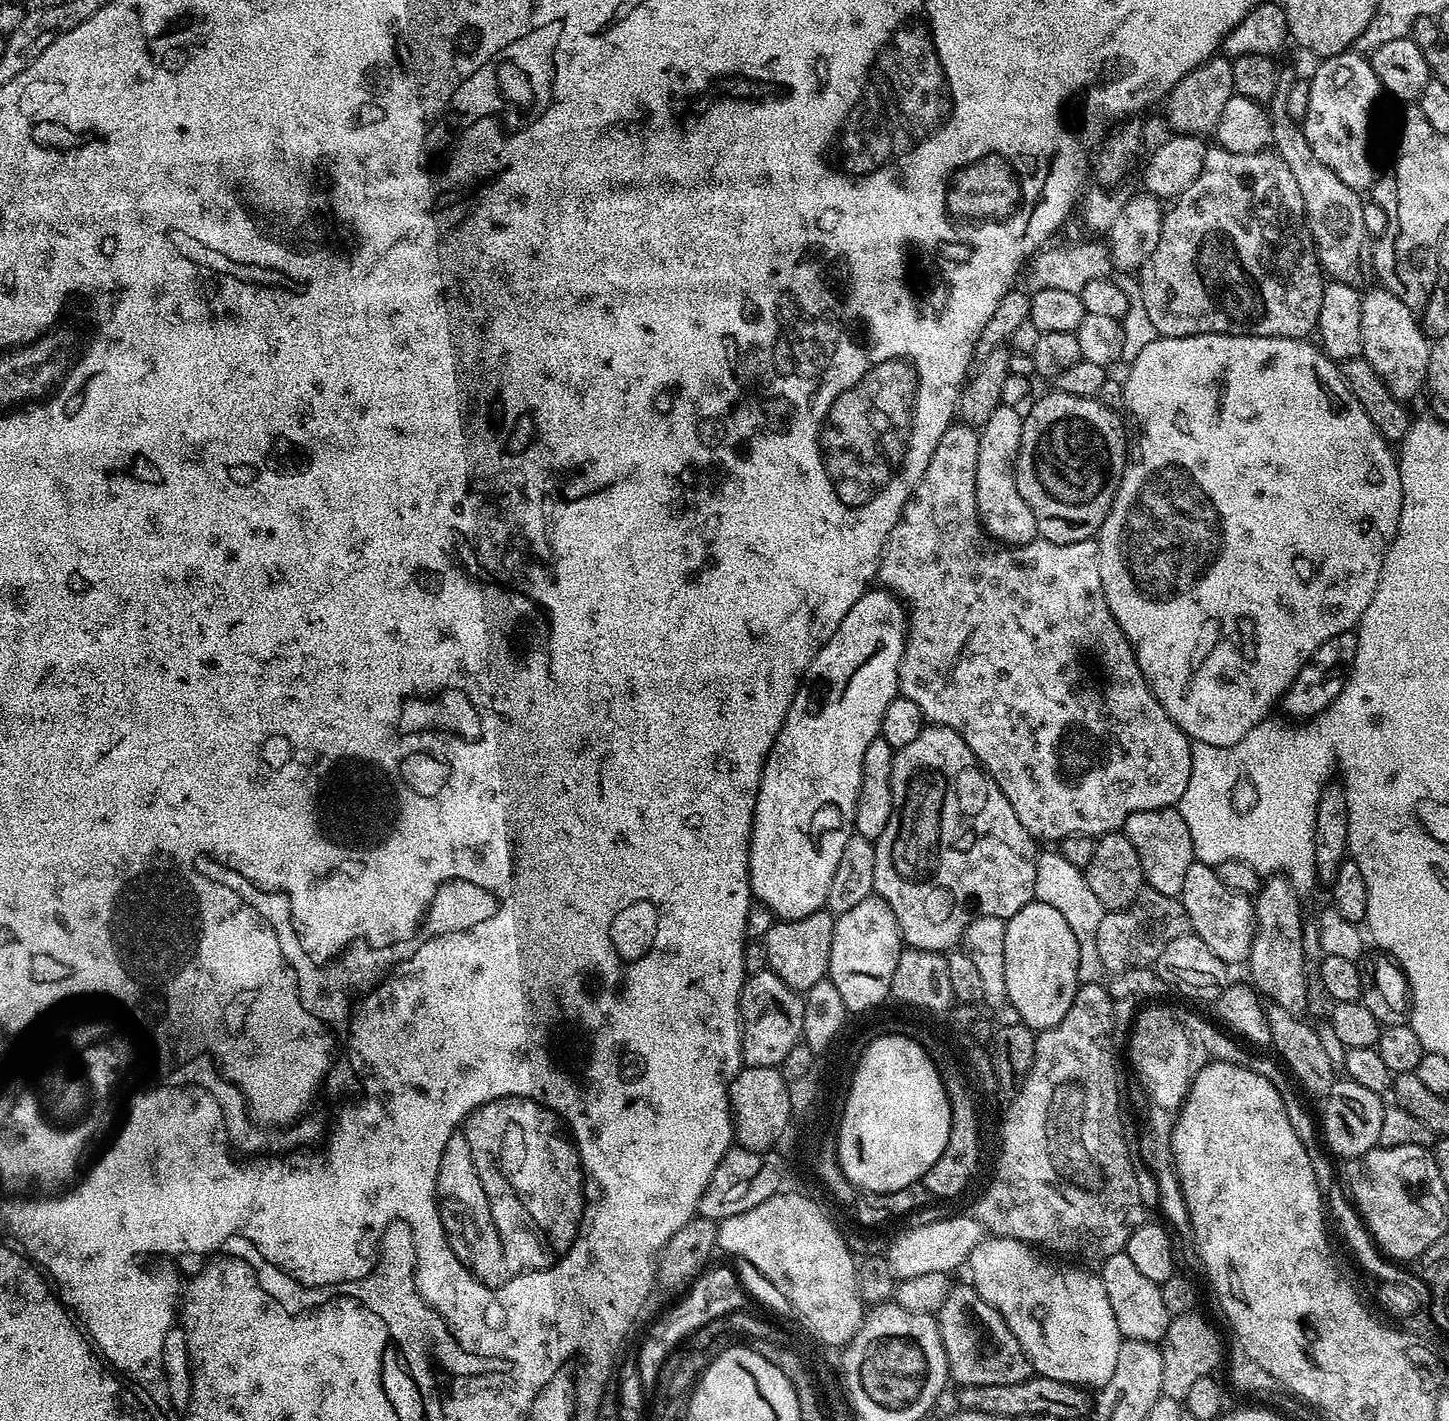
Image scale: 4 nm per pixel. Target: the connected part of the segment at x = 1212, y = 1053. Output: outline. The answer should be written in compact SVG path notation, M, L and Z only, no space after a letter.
M1174 1006L1171 1007L1171 1014L1173 1015L1172 1020L1176 1020L1176 1024L1180 1024L1180 1032L1184 1032L1184 1036L1188 1036L1188 1044L1196 1044L1196 1052L1200 1052L1200 1069L1214 1061L1228 1061L1231 1064L1238 1064L1244 1068L1250 1068L1256 1074L1261 1074L1271 1082L1283 1098L1283 1104L1286 1106L1286 1116L1289 1119L1290 1126L1293 1127L1294 1134L1302 1142L1305 1150L1308 1149L1308 1144L1312 1144L1312 1148L1318 1148L1316 1150L1316 1156L1312 1159L1321 1160L1326 1155L1320 1143L1317 1123L1315 1126L1314 1120L1310 1116L1307 1108L1300 1102L1297 1087L1289 1080L1287 1073L1279 1063L1276 1063L1276 1065L1264 1056L1251 1057L1249 1052L1242 1048L1244 1046L1237 1039L1234 1039L1229 1033L1222 1031L1215 1023L1212 1023L1213 1025L1210 1024L1194 1012Z

